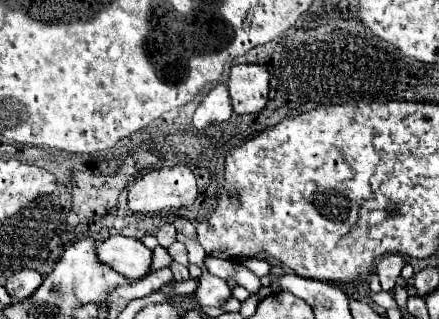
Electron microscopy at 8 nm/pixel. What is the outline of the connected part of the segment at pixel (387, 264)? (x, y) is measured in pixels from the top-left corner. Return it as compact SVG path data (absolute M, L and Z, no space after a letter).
M391 254L391 256L385 256L379 260L377 264L377 274L379 274L379 282L381 282L381 288L391 292L393 286L395 286L395 280L399 278L401 274L401 268L407 264L407 260L403 256L397 256L397 254Z

